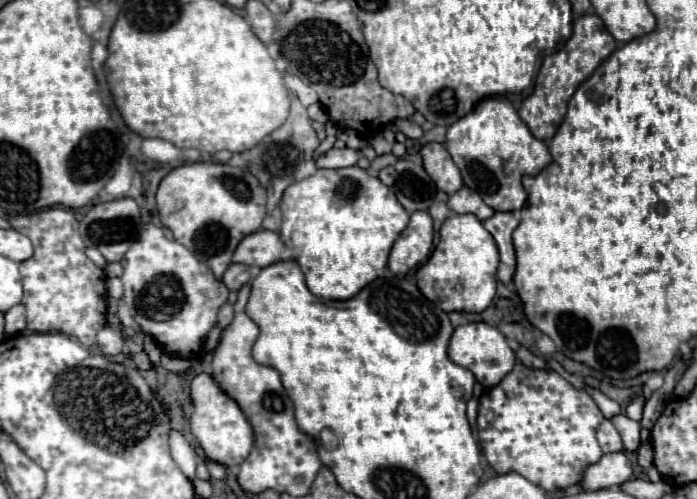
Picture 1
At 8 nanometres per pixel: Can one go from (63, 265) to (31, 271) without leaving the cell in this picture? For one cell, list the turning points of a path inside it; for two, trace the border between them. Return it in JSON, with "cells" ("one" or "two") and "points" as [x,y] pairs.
{"cells":"one","points":[[47,267]]}

